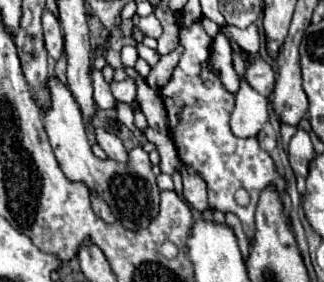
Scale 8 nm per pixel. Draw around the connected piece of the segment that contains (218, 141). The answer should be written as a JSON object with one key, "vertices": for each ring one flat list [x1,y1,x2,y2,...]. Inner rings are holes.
{"vertices":[[200,22,190,26,180,24,180,44,184,52,170,80,160,88,160,96,168,114,170,136,176,144,180,160,194,168,208,186,208,204,212,210,232,212,240,218,242,228,250,244,254,242,254,212,260,192,268,186,276,186,280,174,274,160,258,144,258,138,236,138,230,130,230,114,234,110,234,94,224,88,220,78,210,68,212,38,204,32],[244,188,250,194,248,206,240,206,234,200,234,192]]}

